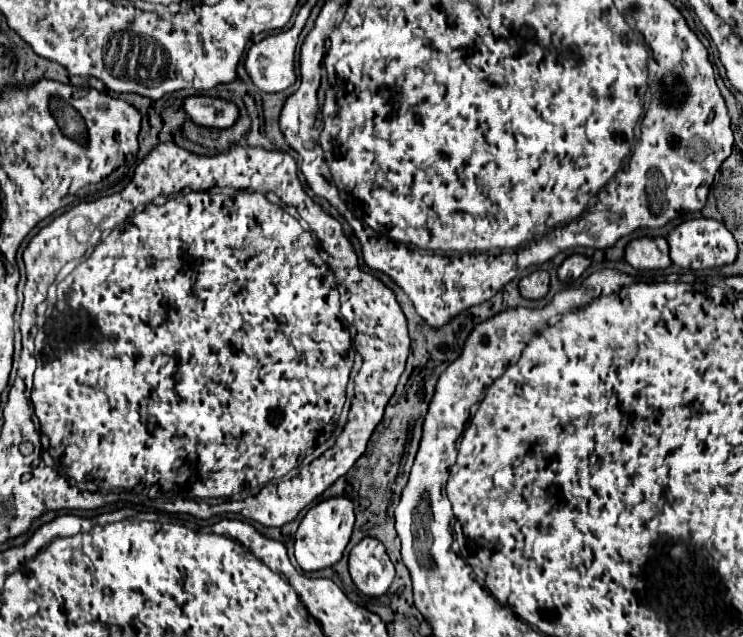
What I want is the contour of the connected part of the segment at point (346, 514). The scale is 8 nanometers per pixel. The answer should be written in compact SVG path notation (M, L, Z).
M345 496L329 498L329 500L323 500L323 502L315 504L313 508L309 508L309 512L303 516L303 520L301 520L301 524L295 532L297 564L305 572L313 572L313 570L321 570L321 568L337 564L343 556L345 546L349 544L353 524L355 524L353 504Z

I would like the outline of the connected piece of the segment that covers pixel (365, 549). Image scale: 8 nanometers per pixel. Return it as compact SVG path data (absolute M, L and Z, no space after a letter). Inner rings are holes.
M371 536L363 538L351 550L349 572L357 588L367 596L383 596L395 578L395 566L387 556L385 546Z

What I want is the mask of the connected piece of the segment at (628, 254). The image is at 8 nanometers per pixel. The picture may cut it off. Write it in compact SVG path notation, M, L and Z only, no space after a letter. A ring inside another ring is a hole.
M639 238L625 246L625 260L637 270L653 270L671 266L669 246L665 238Z

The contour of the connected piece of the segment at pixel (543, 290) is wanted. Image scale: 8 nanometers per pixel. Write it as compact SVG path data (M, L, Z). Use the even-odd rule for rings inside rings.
M535 270L533 274L521 278L519 290L521 290L523 298L529 298L529 300L543 298L547 294L547 290L549 290L549 272Z

